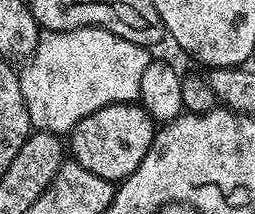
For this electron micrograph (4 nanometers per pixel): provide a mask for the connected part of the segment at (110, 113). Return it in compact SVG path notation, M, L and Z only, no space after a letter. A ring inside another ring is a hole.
M133 102L112 103L75 123L67 146L73 149L72 161L87 168L87 172L95 172L95 176L103 180L120 184L139 168L139 160L147 156L154 133L155 123L144 106Z

